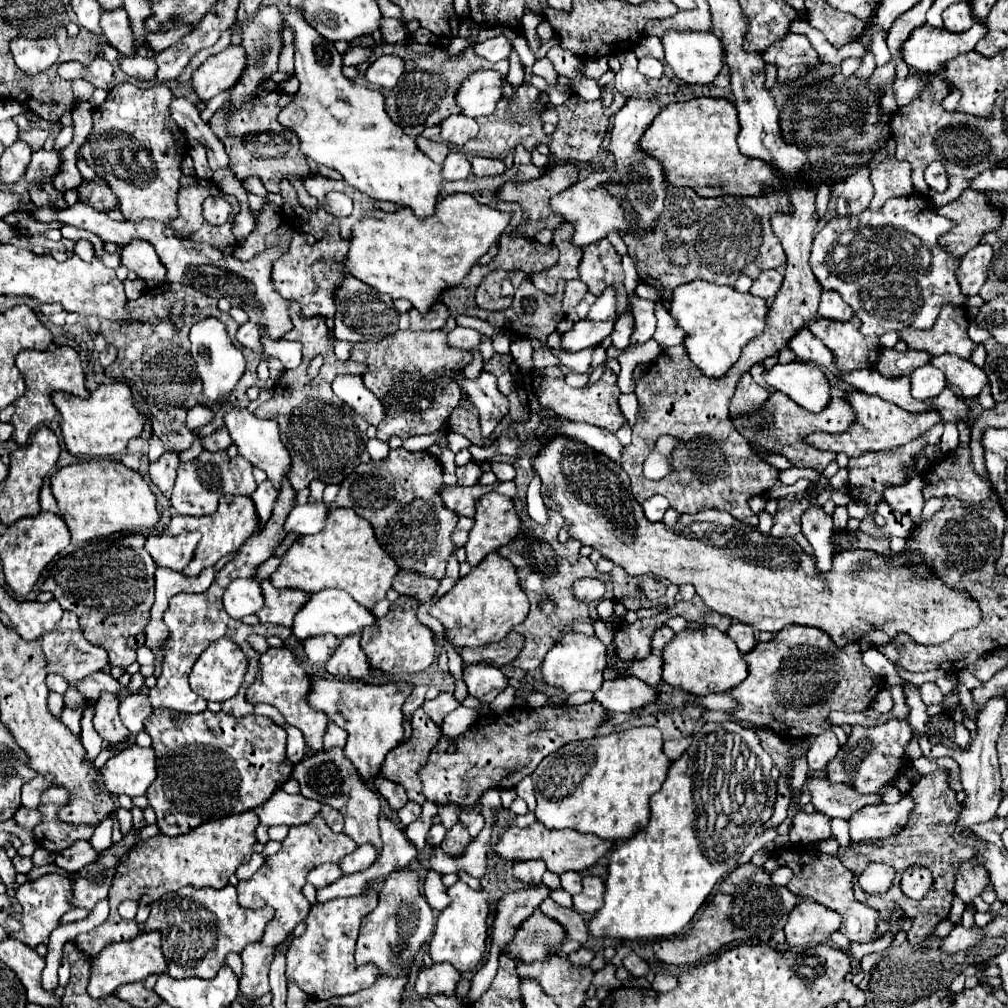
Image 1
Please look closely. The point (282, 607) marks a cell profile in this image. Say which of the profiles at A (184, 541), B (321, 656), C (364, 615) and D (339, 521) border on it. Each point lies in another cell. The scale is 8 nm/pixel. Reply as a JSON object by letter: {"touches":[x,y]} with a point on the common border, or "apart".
{"A":"apart","B":"apart","C":{"touches":[298,610]},"D":{"touches":[286,588]}}

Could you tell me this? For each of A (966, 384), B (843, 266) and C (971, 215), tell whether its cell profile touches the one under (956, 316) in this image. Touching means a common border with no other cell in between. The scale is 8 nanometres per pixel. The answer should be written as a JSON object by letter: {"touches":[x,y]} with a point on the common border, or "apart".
{"A":{"touches":[951,354]},"B":{"touches":[936,317]},"C":"apart"}

